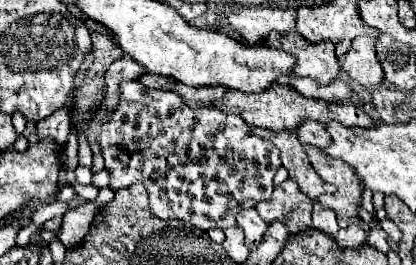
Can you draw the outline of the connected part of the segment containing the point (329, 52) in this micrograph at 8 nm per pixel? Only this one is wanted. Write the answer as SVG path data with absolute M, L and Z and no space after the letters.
M276 32L270 34L266 46L290 52L296 58L296 76L306 76L316 80L318 84L330 84L340 76L340 62L334 52L334 44L320 42L310 44L298 32L290 32L290 36L278 36Z

